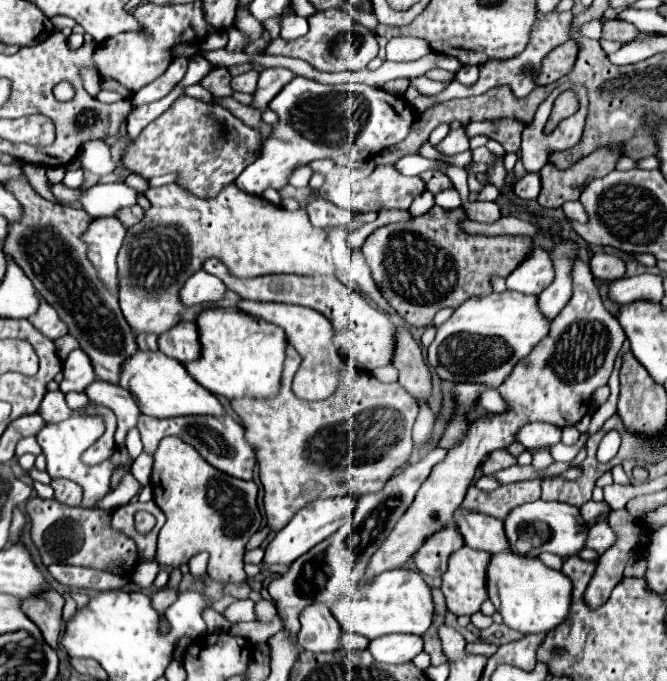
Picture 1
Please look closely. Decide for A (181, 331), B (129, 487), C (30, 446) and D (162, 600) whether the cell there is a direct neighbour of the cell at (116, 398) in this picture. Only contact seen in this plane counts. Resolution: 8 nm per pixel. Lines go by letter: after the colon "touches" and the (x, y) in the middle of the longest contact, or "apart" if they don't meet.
A: apart
B: apart
C: apart
D: apart

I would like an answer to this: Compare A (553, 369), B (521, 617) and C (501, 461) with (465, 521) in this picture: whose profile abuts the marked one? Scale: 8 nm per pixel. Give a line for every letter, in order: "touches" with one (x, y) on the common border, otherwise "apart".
A: touches (453, 513)
B: touches (500, 550)
C: apart

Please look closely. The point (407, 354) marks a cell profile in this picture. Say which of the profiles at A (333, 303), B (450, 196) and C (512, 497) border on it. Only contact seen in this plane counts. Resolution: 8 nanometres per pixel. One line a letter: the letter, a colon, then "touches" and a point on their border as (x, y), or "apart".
A: touches (393, 343)
B: apart
C: apart

